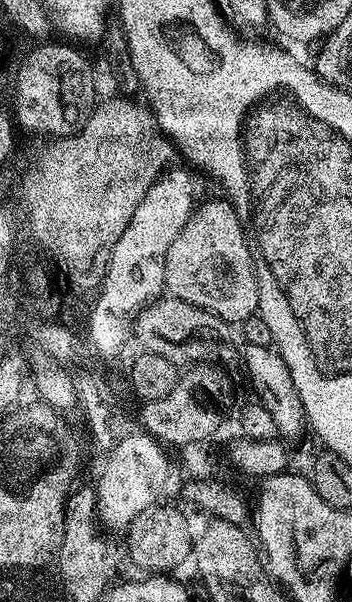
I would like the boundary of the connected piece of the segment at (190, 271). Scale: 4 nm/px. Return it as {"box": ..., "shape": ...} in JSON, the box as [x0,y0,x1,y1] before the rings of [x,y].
{"box":[164,197,258,325],"shape":[[[219,197],[211,203],[204,203],[195,210],[188,225],[180,229],[180,237],[172,241],[172,249],[168,249],[164,265],[166,291],[173,298],[220,317],[227,325],[242,323],[258,310],[258,278],[254,272],[254,258],[246,240],[246,230],[242,228],[242,222],[238,220],[234,206],[225,198]]]}

